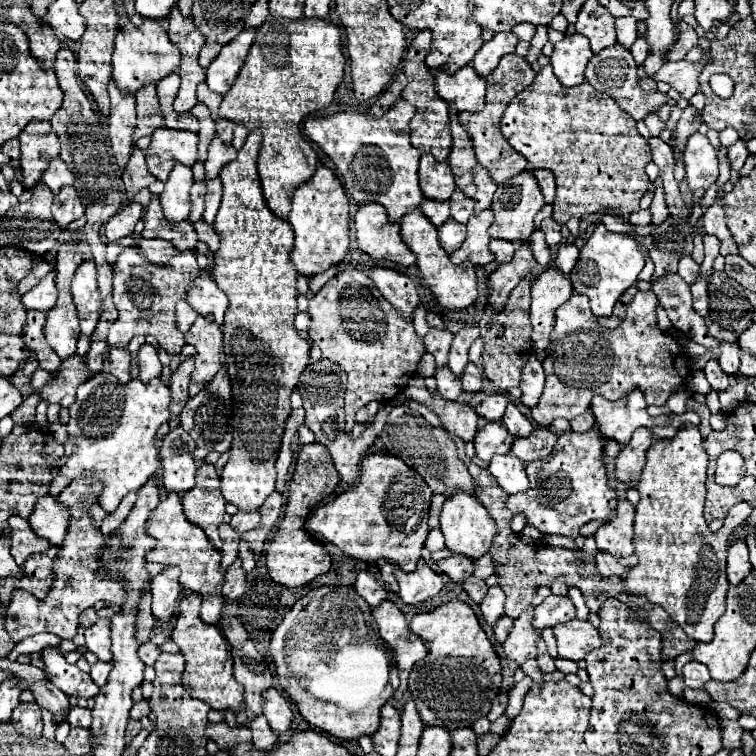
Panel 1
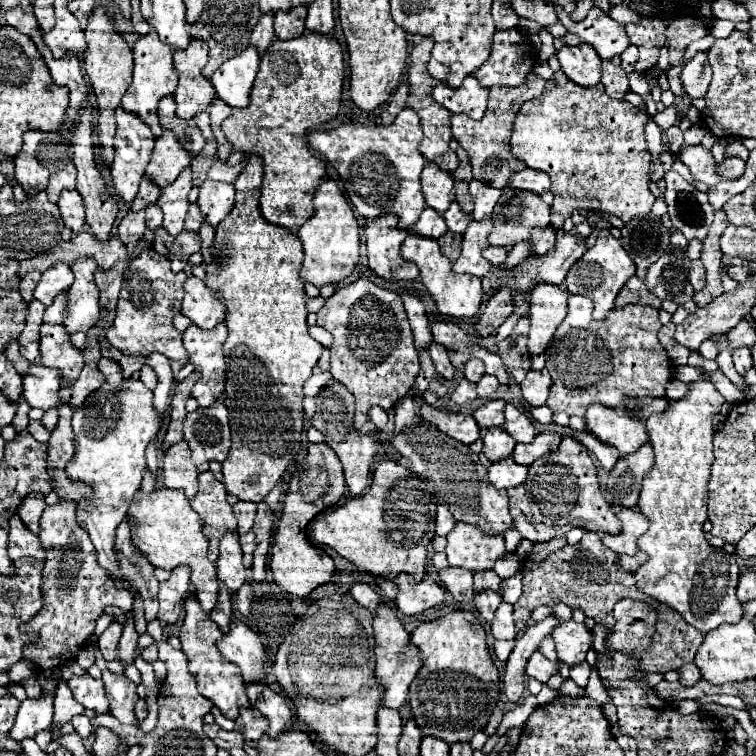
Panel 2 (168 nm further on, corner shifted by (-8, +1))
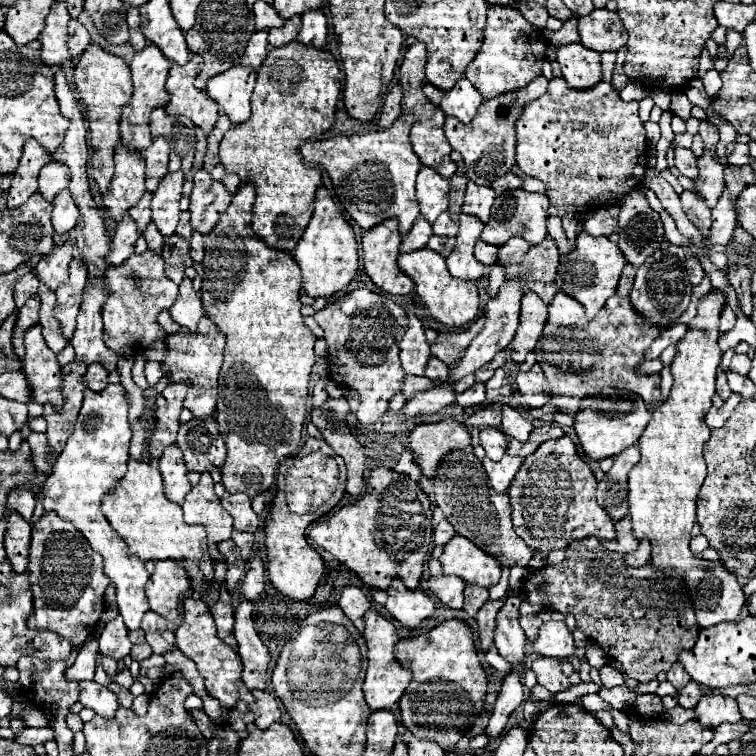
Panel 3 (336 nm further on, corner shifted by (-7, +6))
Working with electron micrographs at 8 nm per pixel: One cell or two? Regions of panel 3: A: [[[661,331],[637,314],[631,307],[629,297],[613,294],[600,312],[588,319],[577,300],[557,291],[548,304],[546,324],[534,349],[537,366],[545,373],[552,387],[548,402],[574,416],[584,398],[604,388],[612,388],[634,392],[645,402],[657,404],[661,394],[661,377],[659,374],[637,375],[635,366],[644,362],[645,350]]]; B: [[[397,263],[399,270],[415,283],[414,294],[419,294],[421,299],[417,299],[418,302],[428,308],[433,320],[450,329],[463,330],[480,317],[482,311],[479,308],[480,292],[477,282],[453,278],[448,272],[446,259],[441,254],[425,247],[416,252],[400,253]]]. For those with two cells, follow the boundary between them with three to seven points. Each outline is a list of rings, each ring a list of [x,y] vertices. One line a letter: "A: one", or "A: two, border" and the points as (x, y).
A: one
B: one

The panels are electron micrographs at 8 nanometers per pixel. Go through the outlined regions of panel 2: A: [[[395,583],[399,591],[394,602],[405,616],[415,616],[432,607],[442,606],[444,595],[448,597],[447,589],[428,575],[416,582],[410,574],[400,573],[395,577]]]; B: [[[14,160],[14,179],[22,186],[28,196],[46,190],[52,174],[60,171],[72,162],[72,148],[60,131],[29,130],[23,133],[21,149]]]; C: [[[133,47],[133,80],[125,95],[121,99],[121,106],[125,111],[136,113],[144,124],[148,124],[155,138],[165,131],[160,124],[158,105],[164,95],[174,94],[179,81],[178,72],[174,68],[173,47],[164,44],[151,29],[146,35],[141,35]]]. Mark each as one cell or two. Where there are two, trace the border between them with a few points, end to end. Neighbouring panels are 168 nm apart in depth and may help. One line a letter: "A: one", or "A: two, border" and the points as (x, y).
A: one
B: one
C: one

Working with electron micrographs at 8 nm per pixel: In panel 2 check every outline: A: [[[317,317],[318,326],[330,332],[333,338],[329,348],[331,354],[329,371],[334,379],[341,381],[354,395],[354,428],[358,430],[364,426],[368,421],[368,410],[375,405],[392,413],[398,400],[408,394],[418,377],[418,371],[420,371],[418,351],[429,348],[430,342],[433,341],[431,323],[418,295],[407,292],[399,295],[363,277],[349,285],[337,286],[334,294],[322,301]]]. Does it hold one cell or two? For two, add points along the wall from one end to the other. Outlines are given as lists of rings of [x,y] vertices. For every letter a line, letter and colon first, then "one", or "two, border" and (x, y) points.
A: two, border (401, 295), (401, 303), (413, 336), (414, 345), (418, 350)

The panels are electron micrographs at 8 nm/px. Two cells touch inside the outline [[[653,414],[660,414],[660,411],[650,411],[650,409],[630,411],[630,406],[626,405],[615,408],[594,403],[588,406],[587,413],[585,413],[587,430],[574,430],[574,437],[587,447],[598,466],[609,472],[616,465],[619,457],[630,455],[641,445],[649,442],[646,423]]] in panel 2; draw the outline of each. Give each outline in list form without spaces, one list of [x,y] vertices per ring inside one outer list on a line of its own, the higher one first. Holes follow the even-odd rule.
[[[594,403],[585,413],[586,428],[600,441],[616,447],[620,456],[630,455],[649,442],[646,423],[653,414],[660,414],[660,411],[630,411],[630,406],[626,405],[615,408]]]
[[[574,430],[574,437],[580,441],[582,445],[587,447],[588,452],[592,454],[598,466],[604,468],[605,471],[609,472],[614,465],[616,465],[618,458],[621,457],[616,447],[600,441],[600,439],[598,439],[594,433],[590,433],[590,431]]]

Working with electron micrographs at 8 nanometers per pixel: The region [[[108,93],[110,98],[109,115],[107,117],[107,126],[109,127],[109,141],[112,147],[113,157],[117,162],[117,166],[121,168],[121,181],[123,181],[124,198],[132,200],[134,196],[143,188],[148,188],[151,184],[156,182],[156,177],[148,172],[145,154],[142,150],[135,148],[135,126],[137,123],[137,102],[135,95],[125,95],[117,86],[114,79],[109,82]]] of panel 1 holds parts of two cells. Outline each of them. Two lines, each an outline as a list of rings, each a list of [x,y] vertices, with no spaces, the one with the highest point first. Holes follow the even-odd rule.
[[[114,79],[109,82],[108,93],[110,98],[107,117],[109,141],[117,166],[120,166],[123,172],[135,149],[133,135],[137,123],[137,102],[135,95],[122,94]]]
[[[133,149],[132,157],[121,173],[121,181],[123,181],[124,198],[128,196],[126,200],[132,200],[140,190],[156,182],[156,177],[147,170],[145,154],[142,150]]]

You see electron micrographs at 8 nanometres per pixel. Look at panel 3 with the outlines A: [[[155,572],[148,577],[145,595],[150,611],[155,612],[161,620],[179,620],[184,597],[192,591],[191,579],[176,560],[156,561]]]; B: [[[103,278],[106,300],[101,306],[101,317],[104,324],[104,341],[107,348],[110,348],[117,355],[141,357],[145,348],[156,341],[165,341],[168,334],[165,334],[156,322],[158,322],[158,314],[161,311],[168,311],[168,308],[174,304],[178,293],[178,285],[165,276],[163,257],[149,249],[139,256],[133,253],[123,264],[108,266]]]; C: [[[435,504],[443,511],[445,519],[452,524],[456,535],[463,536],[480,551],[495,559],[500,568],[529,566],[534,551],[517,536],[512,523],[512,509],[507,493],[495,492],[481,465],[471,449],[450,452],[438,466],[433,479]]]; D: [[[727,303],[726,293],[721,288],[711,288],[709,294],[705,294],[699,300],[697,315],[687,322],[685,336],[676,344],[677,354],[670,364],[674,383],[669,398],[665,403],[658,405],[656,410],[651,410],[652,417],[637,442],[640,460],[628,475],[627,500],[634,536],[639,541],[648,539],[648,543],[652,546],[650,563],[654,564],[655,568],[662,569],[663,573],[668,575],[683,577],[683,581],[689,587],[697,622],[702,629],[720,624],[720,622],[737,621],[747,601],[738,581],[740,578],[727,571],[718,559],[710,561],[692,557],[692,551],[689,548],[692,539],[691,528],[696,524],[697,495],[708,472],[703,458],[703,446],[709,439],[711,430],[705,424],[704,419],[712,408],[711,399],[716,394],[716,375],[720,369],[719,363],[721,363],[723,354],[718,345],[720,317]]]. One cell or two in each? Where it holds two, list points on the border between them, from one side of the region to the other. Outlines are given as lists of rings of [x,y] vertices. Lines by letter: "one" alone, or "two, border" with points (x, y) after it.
A: one
B: one
C: one
D: one

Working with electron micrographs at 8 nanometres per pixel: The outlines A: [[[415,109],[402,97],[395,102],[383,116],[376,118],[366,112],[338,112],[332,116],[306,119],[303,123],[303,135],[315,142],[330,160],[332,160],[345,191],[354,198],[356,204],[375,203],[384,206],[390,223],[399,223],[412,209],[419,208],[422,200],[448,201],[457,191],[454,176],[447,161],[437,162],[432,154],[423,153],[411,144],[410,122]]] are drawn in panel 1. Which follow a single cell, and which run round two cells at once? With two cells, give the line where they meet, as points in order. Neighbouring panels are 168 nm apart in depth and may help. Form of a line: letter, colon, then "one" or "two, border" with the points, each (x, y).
A: two, border (422, 152), (418, 160), (416, 172), (419, 189), (424, 197)

